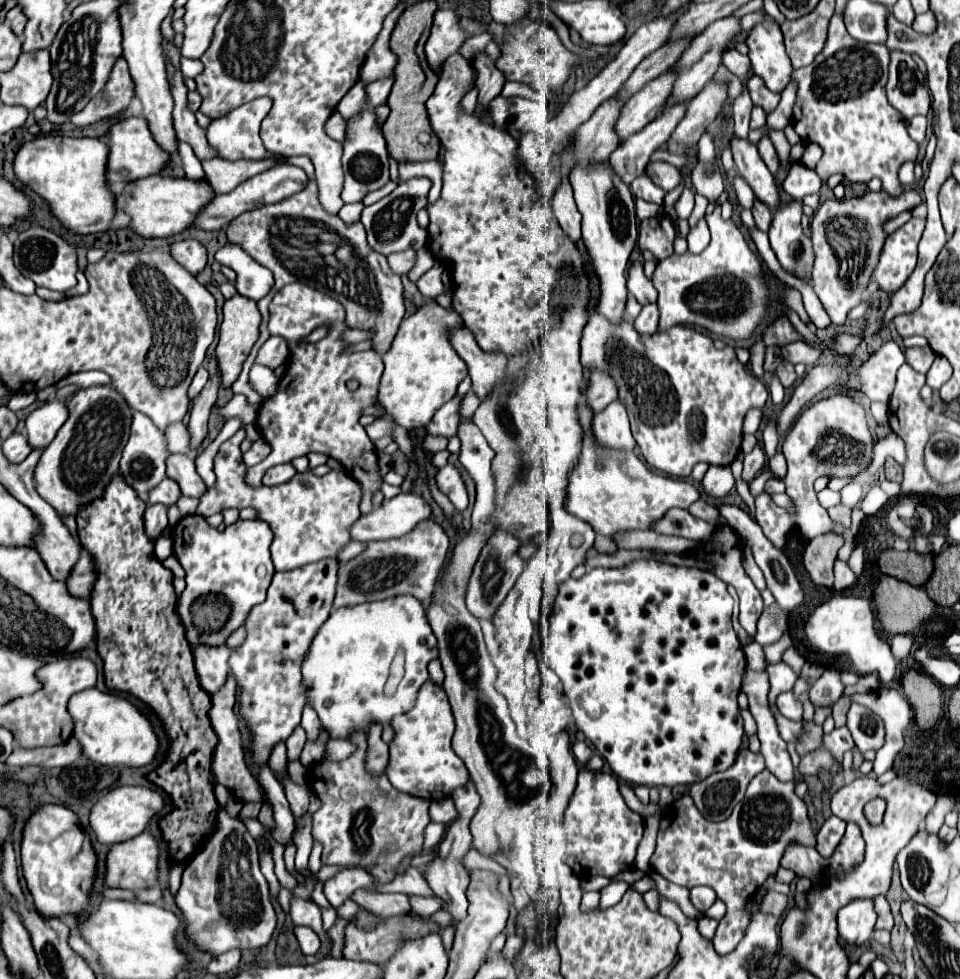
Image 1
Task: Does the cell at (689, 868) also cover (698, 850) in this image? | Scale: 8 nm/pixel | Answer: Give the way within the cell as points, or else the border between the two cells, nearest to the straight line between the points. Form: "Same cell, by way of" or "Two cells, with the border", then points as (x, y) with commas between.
Same cell, by way of (695, 860)

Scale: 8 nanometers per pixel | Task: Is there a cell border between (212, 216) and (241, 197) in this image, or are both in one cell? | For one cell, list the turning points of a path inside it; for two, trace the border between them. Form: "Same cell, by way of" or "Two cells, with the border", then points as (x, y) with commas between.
Same cell, by way of (224, 204)

